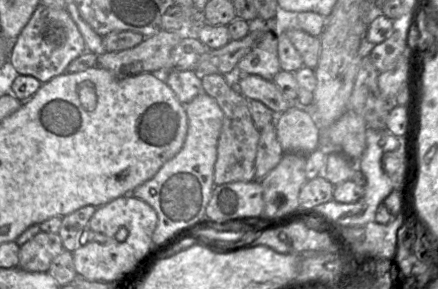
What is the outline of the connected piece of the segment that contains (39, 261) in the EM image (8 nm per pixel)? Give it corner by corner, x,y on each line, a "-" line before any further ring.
40,231
20,246
18,268
27,272
48,272
53,259
63,250
58,233

